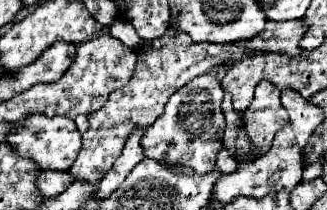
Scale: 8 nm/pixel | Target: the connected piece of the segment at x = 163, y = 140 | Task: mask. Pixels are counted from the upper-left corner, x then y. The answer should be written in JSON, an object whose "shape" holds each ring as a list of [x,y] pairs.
{"shape":[[[201,75],[191,79],[179,93],[173,93],[165,105],[163,115],[143,133],[141,145],[145,157],[163,161],[167,165],[191,167],[195,173],[207,173],[215,165],[217,151],[221,149],[221,139],[225,131],[225,115],[221,111],[223,89],[213,75]]]}

